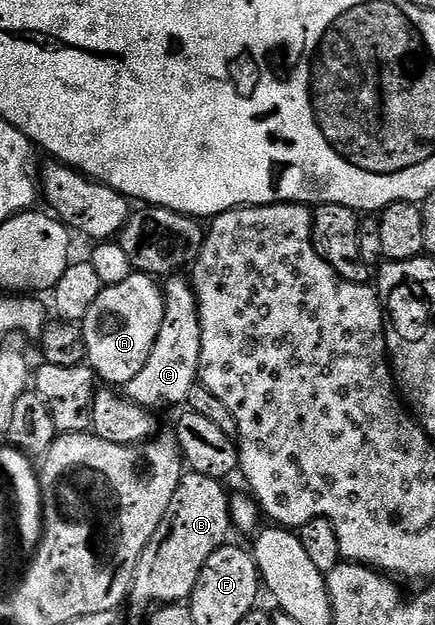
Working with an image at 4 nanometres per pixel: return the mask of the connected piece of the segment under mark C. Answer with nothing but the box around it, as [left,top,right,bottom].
[126,276,202,408]

